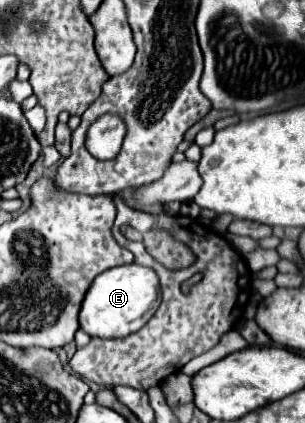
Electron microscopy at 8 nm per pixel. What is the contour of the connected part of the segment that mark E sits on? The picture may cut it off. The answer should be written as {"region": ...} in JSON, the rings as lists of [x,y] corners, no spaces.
{"region":[[[125,264],[99,274],[79,310],[79,328],[91,338],[125,338],[147,324],[159,306],[159,280],[151,268]]]}

